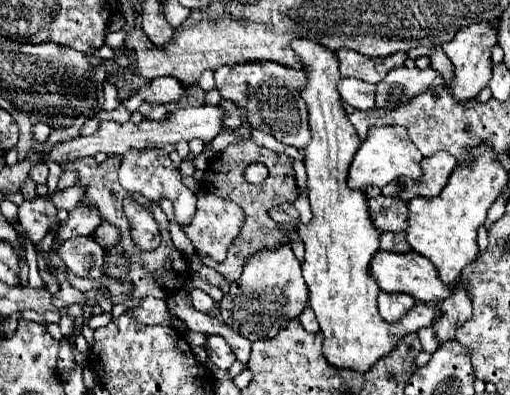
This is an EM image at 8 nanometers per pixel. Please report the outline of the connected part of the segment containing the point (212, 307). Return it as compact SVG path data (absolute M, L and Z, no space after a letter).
M194 288L190 294L192 294L192 304L194 304L194 308L196 308L198 312L202 312L202 314L212 314L212 316L214 316L214 312L216 312L216 302L214 302L208 294L204 294L204 292L198 290L198 288Z

